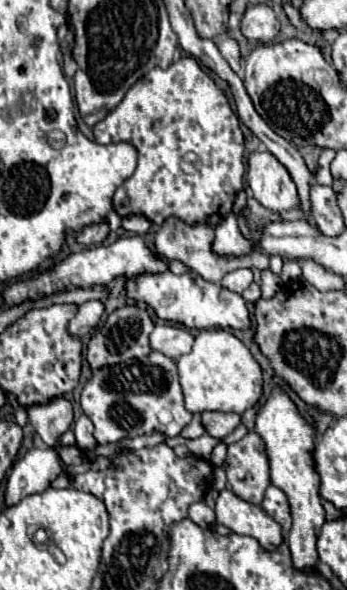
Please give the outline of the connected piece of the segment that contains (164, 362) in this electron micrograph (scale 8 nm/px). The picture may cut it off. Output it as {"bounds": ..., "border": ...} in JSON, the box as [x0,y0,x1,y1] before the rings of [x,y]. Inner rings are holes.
{"bounds":[81,351,193,445],"border":[[[151,351],[143,359],[133,359],[129,363],[95,371],[81,393],[81,409],[91,415],[91,421],[95,425],[95,439],[99,445],[117,443],[121,437],[151,433],[177,437],[181,429],[193,419],[193,413],[185,409],[177,363],[157,351]],[[161,415],[167,415],[169,419],[163,423],[159,419]]]}

